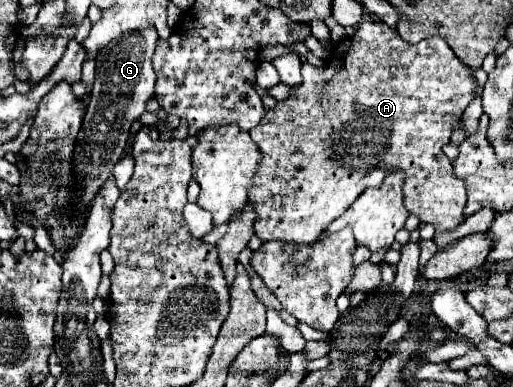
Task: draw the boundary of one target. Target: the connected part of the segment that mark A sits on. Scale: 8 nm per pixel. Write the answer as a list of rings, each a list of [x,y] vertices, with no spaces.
[[[362,22],[360,28],[356,30],[354,36],[344,38],[340,44],[334,46],[330,56],[338,56],[338,60],[330,60],[328,66],[324,68],[314,68],[310,64],[302,66],[304,72],[304,82],[302,86],[294,88],[292,98],[282,100],[276,104],[274,110],[268,110],[264,114],[264,118],[260,120],[260,124],[256,128],[250,130],[252,140],[258,144],[262,160],[258,166],[258,172],[252,180],[252,188],[248,190],[248,200],[254,204],[254,210],[260,214],[260,220],[256,222],[256,236],[260,240],[284,240],[284,242],[296,242],[300,244],[308,244],[308,242],[316,242],[318,236],[322,234],[322,230],[326,230],[326,226],[336,220],[340,214],[344,214],[344,210],[348,210],[348,206],[366,190],[366,188],[380,188],[382,180],[388,172],[392,170],[404,170],[406,172],[406,184],[404,184],[404,204],[408,206],[410,214],[418,216],[420,222],[428,222],[434,226],[436,232],[444,232],[444,230],[452,230],[458,224],[464,222],[464,206],[466,206],[466,186],[464,180],[456,178],[452,174],[452,162],[448,160],[448,156],[442,152],[442,148],[450,142],[450,134],[454,132],[454,128],[458,126],[462,112],[466,110],[466,106],[474,100],[474,96],[482,94],[482,86],[476,82],[476,78],[472,76],[472,70],[460,62],[460,58],[452,52],[452,48],[440,38],[440,36],[432,36],[426,38],[418,44],[408,44],[404,42],[396,30],[392,30],[388,24],[384,22]]]

